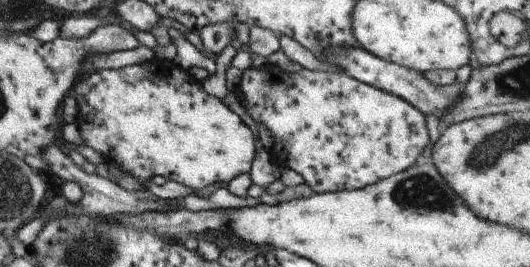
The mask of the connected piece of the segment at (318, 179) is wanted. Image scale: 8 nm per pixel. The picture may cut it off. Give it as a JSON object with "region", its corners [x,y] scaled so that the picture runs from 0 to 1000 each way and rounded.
{"region":[[[498,240],[489,258],[468,255],[455,270],[451,330],[460,352],[460,412],[483,461],[498,468],[513,513],[513,543],[508,581],[523,629],[545,625],[570,663],[572,685],[581,693],[592,723],[632,719],[642,712],[674,712],[692,693],[708,689],[711,678],[728,670],[738,655],[755,648],[792,599],[792,573],[811,536],[808,487],[800,464],[800,434],[768,378],[719,333],[691,318],[657,288],[645,270],[589,266],[570,255],[566,270],[538,270],[517,240]]]}

